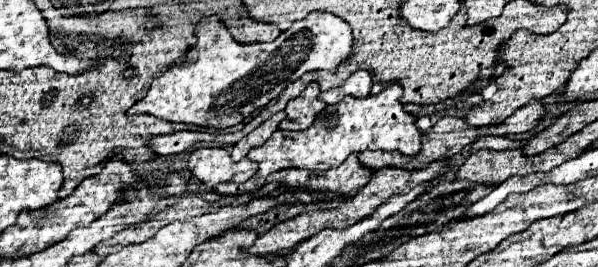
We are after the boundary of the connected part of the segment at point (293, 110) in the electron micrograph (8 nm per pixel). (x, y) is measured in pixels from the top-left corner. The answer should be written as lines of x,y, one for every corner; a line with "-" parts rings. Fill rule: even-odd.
309,83
307,89
291,99
285,107
285,121
279,123
279,129
295,129
295,131
303,131
307,127
313,125
317,113
325,107
325,103
319,99
319,85
317,83

